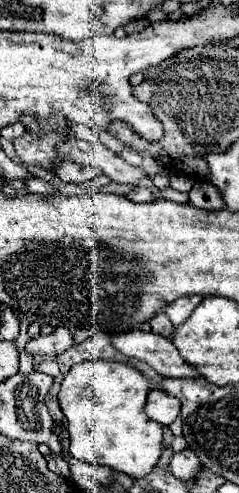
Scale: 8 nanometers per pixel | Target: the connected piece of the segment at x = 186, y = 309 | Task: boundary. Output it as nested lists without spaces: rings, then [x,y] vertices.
[[[185,296],[185,298],[169,304],[165,308],[165,314],[169,316],[169,320],[175,326],[179,326],[181,322],[185,322],[189,318],[189,314],[193,314],[193,310],[199,306],[199,302],[201,302],[201,296]]]

